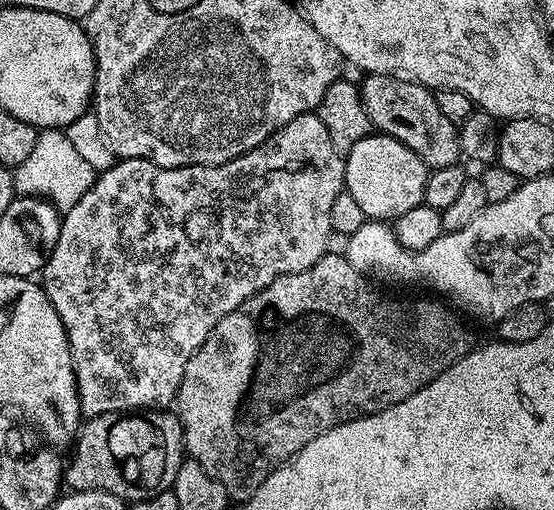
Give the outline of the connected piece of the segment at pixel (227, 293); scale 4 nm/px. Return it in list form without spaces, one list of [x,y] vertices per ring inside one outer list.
[[[303,113],[294,119],[290,119],[290,123],[286,123],[283,127],[272,133],[258,147],[254,147],[250,151],[246,151],[242,155],[238,155],[234,159],[230,159],[221,165],[187,165],[181,169],[163,169],[160,165],[151,165],[149,161],[138,161],[135,159],[120,159],[115,162],[104,174],[97,176],[92,182],[92,186],[88,188],[86,193],[82,195],[82,199],[78,199],[78,203],[74,203],[74,207],[70,207],[63,214],[60,222],[60,234],[54,243],[54,247],[47,254],[42,270],[42,288],[54,311],[60,316],[60,325],[64,328],[64,336],[68,338],[68,350],[72,353],[72,371],[76,376],[76,396],[80,398],[80,412],[85,418],[92,416],[102,416],[104,414],[131,414],[133,411],[160,411],[165,407],[171,406],[176,399],[176,392],[180,386],[180,380],[184,374],[186,363],[196,354],[196,349],[208,336],[215,325],[226,315],[230,315],[230,311],[234,311],[246,299],[250,299],[260,289],[264,289],[274,279],[278,279],[282,275],[290,275],[298,271],[306,271],[314,263],[318,263],[318,259],[323,257],[327,251],[327,236],[332,232],[332,224],[330,223],[330,207],[334,207],[334,199],[338,199],[340,193],[345,192],[344,188],[344,157],[334,151],[334,143],[330,143],[330,135],[326,135],[326,123],[322,123],[322,119],[315,113]]]

